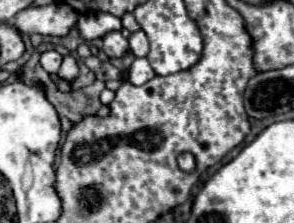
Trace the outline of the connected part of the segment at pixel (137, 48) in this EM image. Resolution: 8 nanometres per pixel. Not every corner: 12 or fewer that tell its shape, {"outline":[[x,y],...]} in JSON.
{"outline":[[143,29],[129,35],[133,57],[149,53],[149,41]]}

